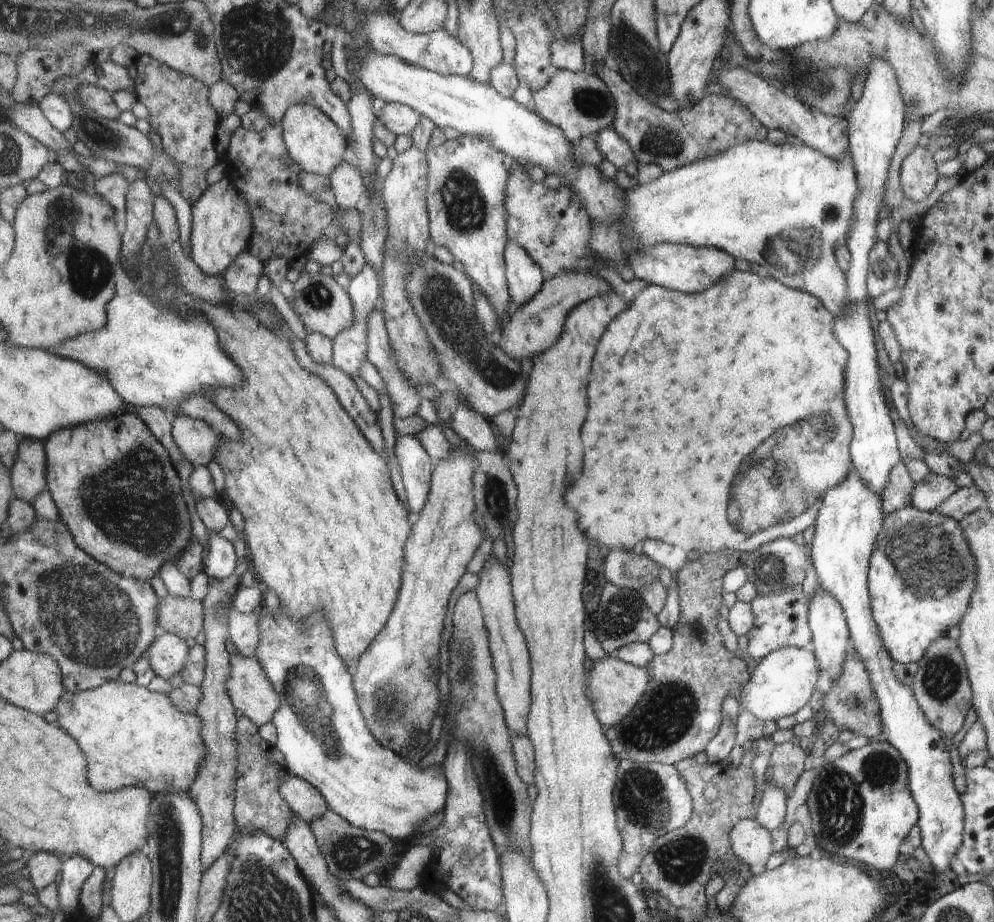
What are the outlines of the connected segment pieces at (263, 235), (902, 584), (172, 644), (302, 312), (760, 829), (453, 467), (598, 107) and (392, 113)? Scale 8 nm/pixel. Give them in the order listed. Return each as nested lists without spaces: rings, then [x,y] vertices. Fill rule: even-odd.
[[[279,124],[262,132],[250,132],[244,126],[238,128],[232,136],[228,154],[231,162],[227,177],[248,198],[255,218],[251,246],[247,249],[252,256],[256,256],[264,265],[274,256],[282,256],[289,261],[304,258],[304,248],[310,248],[312,242],[322,234],[335,240],[340,248],[345,248],[346,236],[343,224],[340,224],[344,209],[334,199],[329,177],[302,168],[288,152],[287,145],[284,144],[283,128]],[[284,210],[288,214],[284,214]],[[274,216],[292,220],[292,234],[288,234],[288,240],[269,238],[269,235],[275,235],[271,221]]]
[[[906,505],[883,519],[883,528],[879,533],[880,544],[876,544],[876,556],[872,556],[872,576],[867,576],[867,581],[872,584],[872,600],[876,600],[876,620],[880,620],[880,632],[884,632],[884,648],[892,652],[895,662],[917,663],[936,639],[946,635],[952,626],[960,624],[976,586],[976,562],[960,521],[940,512]]]
[[[161,631],[159,635],[147,655],[158,676],[168,681],[174,680],[174,676],[181,674],[188,666],[192,644],[172,631]]]
[[[302,271],[298,280],[293,283],[293,302],[290,302],[296,315],[304,325],[306,332],[322,334],[331,341],[346,327],[354,322],[354,305],[350,294],[343,289],[333,276],[323,273]]]
[[[742,819],[731,831],[731,847],[734,855],[748,866],[766,864],[772,854],[770,832],[754,819]]]
[[[452,447],[448,458],[434,463],[426,510],[420,514],[416,522],[416,532],[412,532],[412,540],[408,540],[408,568],[404,568],[404,586],[399,591],[392,620],[388,622],[388,628],[384,628],[384,632],[376,636],[376,642],[371,643],[354,664],[355,692],[367,727],[372,736],[375,736],[384,748],[392,749],[392,752],[396,752],[396,748],[410,744],[412,740],[410,732],[428,730],[432,716],[438,708],[436,684],[438,684],[439,673],[436,672],[436,682],[434,682],[434,670],[438,662],[440,634],[446,616],[446,606],[452,590],[458,586],[460,578],[464,576],[466,566],[470,564],[484,536],[474,520],[474,512],[478,508],[475,504],[474,485],[477,466],[475,452],[471,448],[469,452],[465,452],[458,447]]]
[[[557,70],[546,87],[533,93],[535,112],[545,121],[563,129],[564,136],[573,144],[583,136],[598,135],[611,127],[615,120],[615,99],[607,83],[594,73]]]
[[[387,102],[378,120],[394,136],[402,136],[402,134],[411,134],[419,126],[421,118],[421,114],[408,105]]]

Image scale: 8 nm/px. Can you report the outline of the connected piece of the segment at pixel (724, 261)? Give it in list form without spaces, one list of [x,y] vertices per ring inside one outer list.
[[[660,244],[659,247],[643,253],[636,250],[632,252],[630,263],[636,278],[649,282],[650,285],[661,285],[688,294],[706,290],[734,268],[734,260],[728,252],[712,247],[698,248],[679,244]]]

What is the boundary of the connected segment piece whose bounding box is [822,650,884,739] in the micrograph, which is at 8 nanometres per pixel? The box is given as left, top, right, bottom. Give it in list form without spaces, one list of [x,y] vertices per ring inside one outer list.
[[[850,650],[846,666],[843,667],[843,674],[834,684],[825,683],[823,690],[826,694],[822,709],[828,711],[827,718],[832,720],[840,730],[850,730],[854,735],[872,739],[878,734],[882,735],[884,728],[879,697],[875,694],[867,666],[860,660],[858,652]]]

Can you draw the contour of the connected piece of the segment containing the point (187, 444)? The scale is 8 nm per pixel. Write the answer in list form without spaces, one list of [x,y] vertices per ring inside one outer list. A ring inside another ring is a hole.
[[[178,415],[174,424],[174,438],[184,456],[191,461],[195,468],[210,466],[218,448],[222,444],[222,436],[214,430],[207,420],[198,420],[191,416]]]

